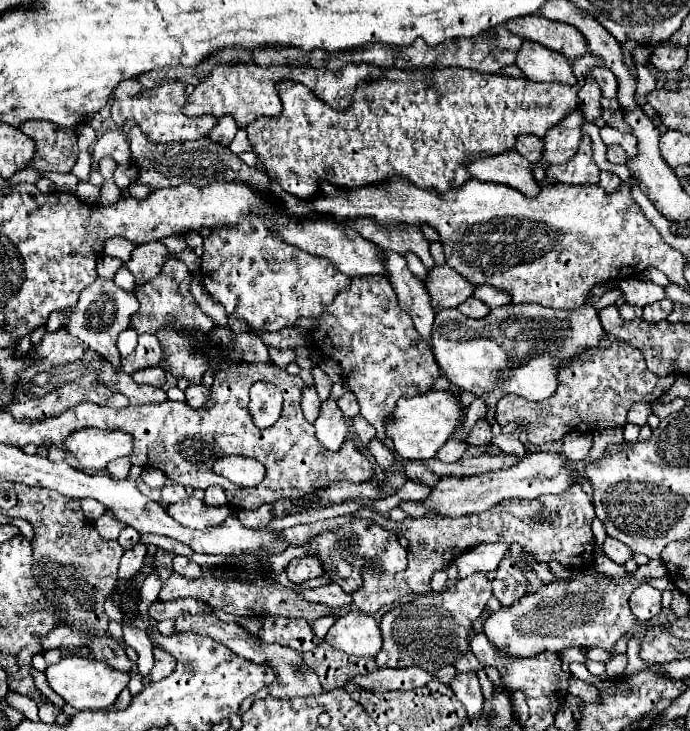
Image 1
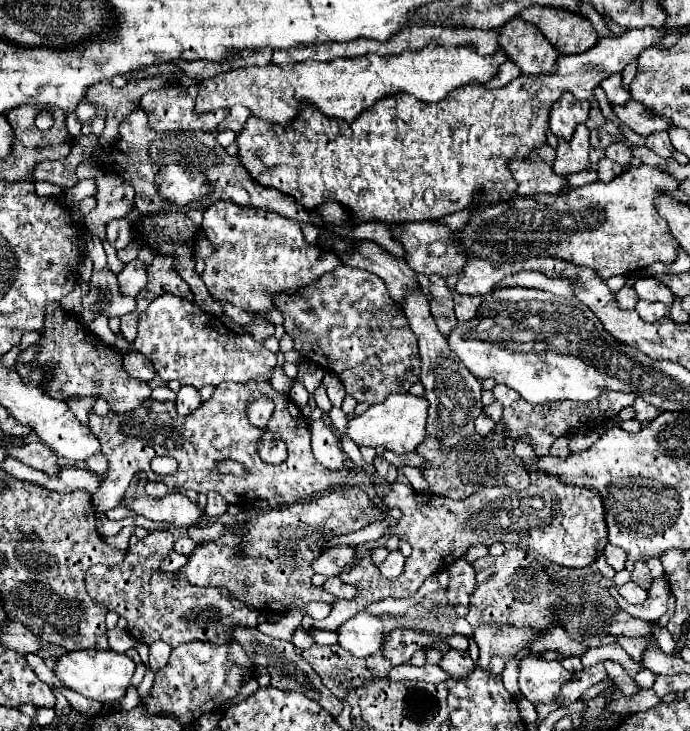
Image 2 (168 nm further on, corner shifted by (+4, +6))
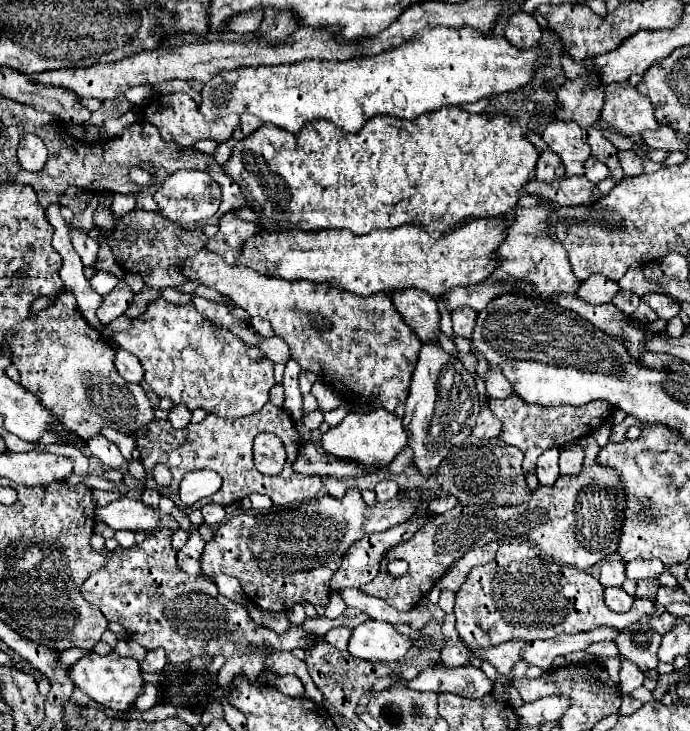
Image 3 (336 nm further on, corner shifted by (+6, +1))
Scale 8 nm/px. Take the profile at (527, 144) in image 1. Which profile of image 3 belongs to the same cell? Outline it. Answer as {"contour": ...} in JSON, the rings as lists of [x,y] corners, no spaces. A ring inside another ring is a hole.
{"contour":[[[544,150],[540,154],[540,160],[536,164],[536,178],[542,182],[552,182],[564,178],[564,166],[560,164],[560,156],[556,156],[552,150]]]}

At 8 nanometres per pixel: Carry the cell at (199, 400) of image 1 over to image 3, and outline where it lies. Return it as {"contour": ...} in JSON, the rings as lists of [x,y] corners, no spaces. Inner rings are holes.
{"contour":[[[174,406],[168,414],[168,422],[174,426],[174,428],[184,428],[188,422],[190,422],[190,412],[186,406]]]}

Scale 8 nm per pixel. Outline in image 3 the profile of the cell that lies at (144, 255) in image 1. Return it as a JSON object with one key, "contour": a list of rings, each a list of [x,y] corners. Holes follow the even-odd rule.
{"contour":[[[120,280],[120,282],[116,284],[116,288],[102,298],[100,308],[96,310],[98,320],[100,320],[102,324],[110,324],[112,320],[116,320],[118,316],[122,316],[122,314],[126,312],[126,308],[130,306],[132,298],[134,298],[132,290]]]}

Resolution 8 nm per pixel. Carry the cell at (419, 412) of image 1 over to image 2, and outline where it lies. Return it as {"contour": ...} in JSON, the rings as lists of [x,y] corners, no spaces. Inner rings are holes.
{"contour":[[[394,393],[384,403],[372,405],[366,413],[354,417],[348,423],[346,435],[356,445],[370,445],[370,447],[386,447],[394,453],[408,453],[414,451],[428,435],[426,435],[426,419],[428,419],[428,405],[424,397],[412,393]]]}

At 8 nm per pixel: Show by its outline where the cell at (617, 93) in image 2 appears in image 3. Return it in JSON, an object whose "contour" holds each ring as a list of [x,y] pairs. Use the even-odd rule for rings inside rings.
{"contour":[[[616,82],[606,86],[606,104],[602,120],[608,122],[622,136],[634,136],[644,130],[656,130],[660,124],[654,118],[650,100],[638,92],[630,82]]]}

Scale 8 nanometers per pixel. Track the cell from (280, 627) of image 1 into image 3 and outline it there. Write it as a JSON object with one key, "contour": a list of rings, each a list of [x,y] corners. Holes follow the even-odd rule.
{"contour":[[[338,626],[338,628],[330,630],[330,632],[328,632],[324,638],[326,638],[326,642],[330,642],[332,646],[336,646],[338,650],[346,650],[348,640],[350,640],[350,632],[352,632],[352,628]]]}

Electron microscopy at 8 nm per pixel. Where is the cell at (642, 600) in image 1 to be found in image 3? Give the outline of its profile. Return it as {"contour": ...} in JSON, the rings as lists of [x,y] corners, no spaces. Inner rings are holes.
{"contour":[[[606,588],[604,590],[604,604],[612,612],[628,612],[632,602],[634,602],[634,598],[630,594],[626,594],[622,588]]]}

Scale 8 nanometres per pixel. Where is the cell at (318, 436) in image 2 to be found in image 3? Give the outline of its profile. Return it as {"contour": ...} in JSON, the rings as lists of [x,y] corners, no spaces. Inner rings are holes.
{"contour":[[[326,478],[326,480],[324,480],[324,488],[326,488],[328,496],[332,496],[332,498],[346,496],[346,492],[350,490],[350,486],[348,486],[346,482],[342,482],[340,478]]]}

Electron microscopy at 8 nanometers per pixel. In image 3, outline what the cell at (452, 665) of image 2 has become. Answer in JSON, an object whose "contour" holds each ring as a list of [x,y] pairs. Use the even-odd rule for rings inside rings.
{"contour":[[[446,614],[444,622],[442,622],[442,652],[440,658],[444,660],[444,664],[448,664],[450,668],[454,666],[464,666],[470,658],[470,650],[464,646],[464,642],[460,640],[456,628],[454,628],[454,616]]]}

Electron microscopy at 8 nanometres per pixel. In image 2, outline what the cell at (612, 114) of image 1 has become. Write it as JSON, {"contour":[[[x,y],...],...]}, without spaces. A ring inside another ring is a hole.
{"contour":[[[630,101],[622,107],[612,107],[612,109],[622,125],[634,129],[638,135],[644,135],[644,137],[654,131],[664,131],[670,127],[670,123],[664,117],[654,115],[648,107],[644,107],[642,103],[636,103],[636,101]]]}

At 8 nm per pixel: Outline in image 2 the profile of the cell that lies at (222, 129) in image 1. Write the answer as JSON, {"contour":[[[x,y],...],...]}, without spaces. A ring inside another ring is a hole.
{"contour":[[[234,107],[228,111],[226,119],[216,127],[216,131],[224,131],[224,129],[232,129],[232,131],[240,131],[244,121],[250,117],[250,111],[246,107]]]}

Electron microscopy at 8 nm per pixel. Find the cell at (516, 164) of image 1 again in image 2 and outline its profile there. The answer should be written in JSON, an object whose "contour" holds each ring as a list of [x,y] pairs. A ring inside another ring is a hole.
{"contour":[[[510,161],[510,171],[518,183],[518,195],[538,195],[538,193],[558,193],[566,181],[552,171],[552,165],[544,161]]]}

